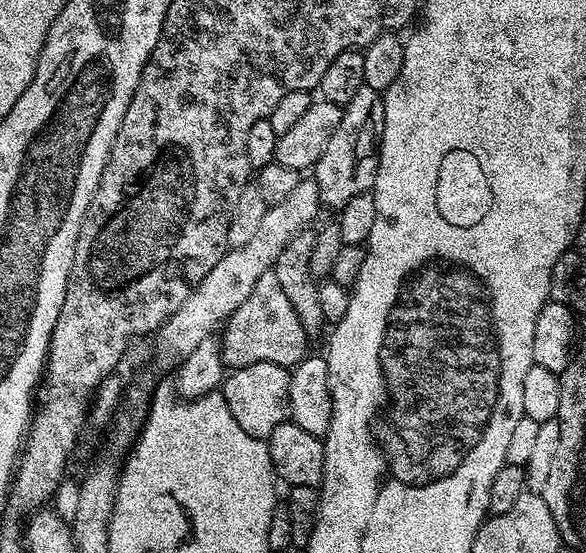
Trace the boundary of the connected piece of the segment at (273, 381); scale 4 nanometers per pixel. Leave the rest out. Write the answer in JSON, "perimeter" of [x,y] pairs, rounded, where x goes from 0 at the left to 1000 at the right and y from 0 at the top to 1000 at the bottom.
{"perimeter":[[[433,655],[433,662],[394,667],[384,678],[379,707],[386,734],[392,734],[392,749],[399,749],[406,770],[413,770],[413,778],[433,792],[456,797],[468,770],[493,758],[495,673],[468,655]]]}

